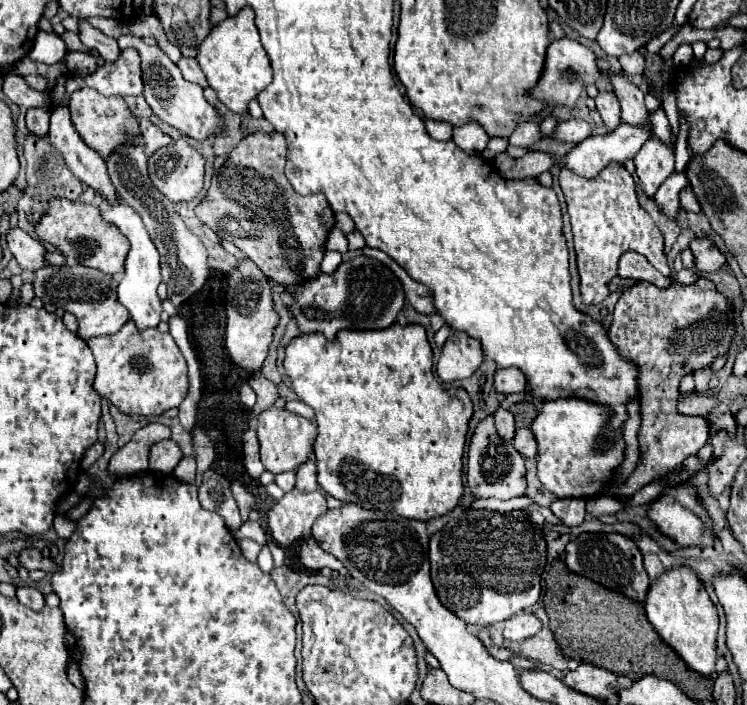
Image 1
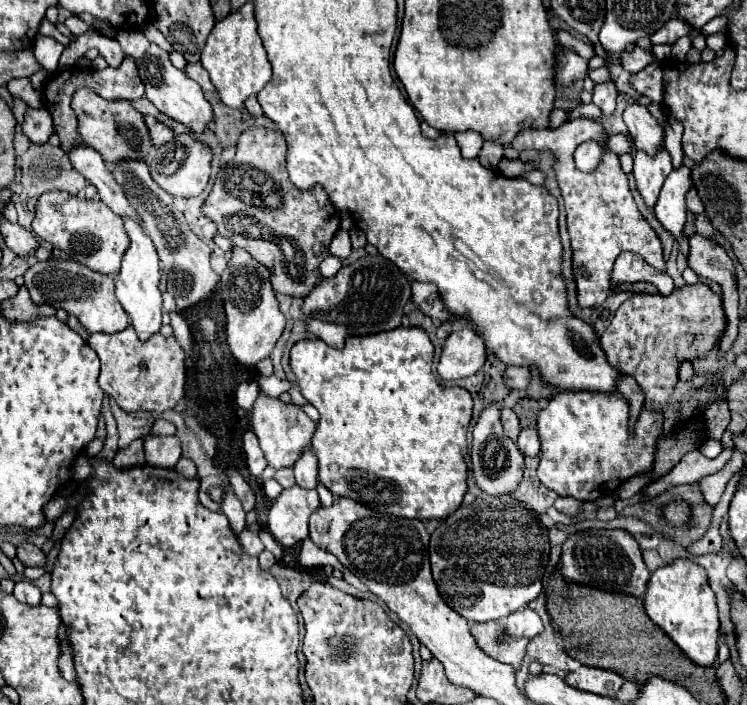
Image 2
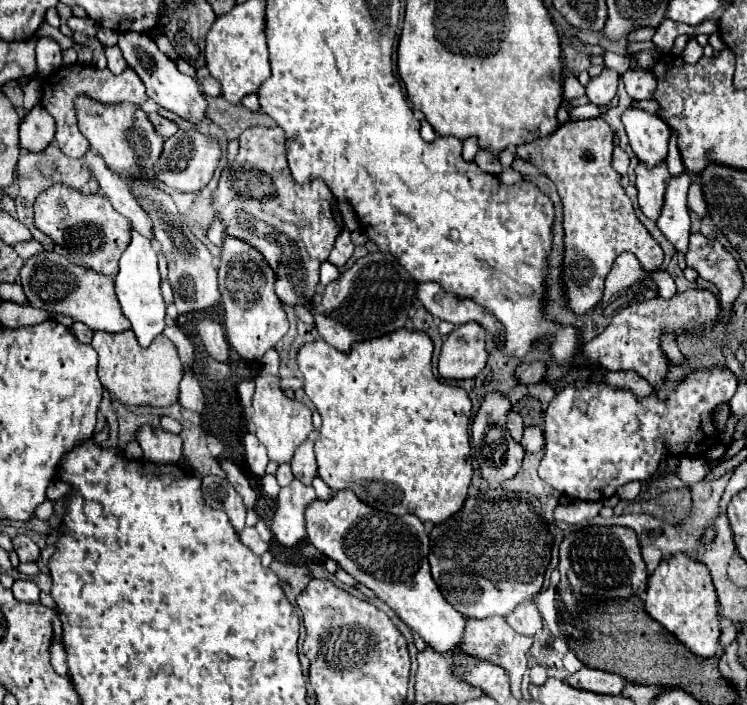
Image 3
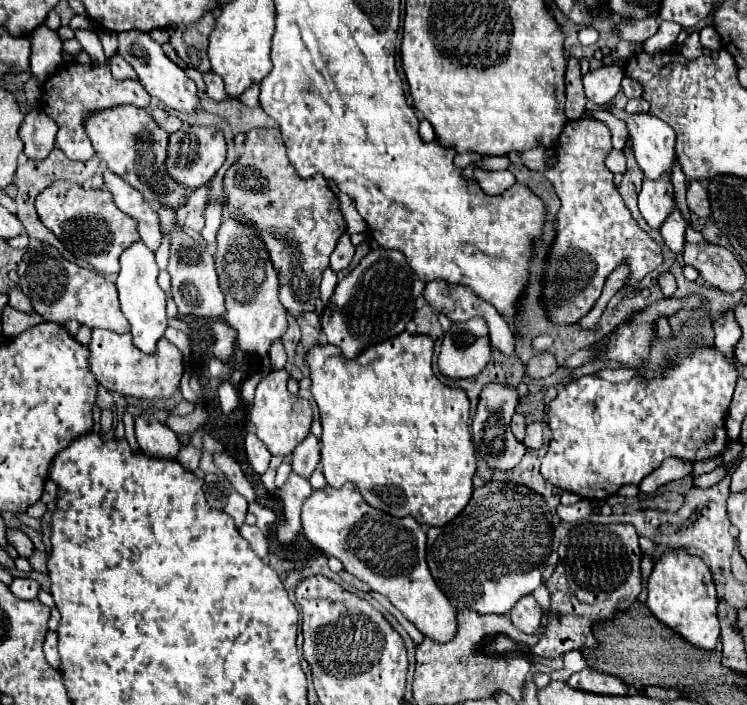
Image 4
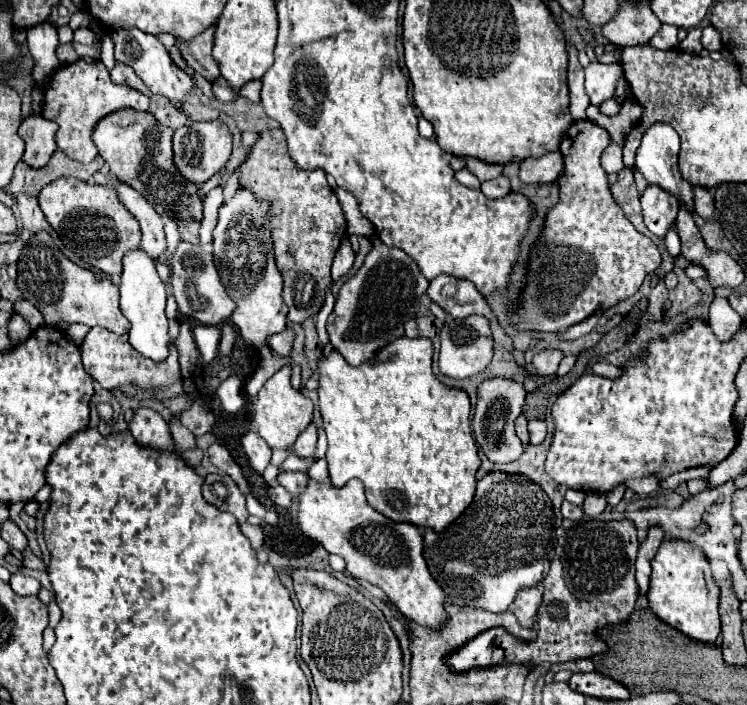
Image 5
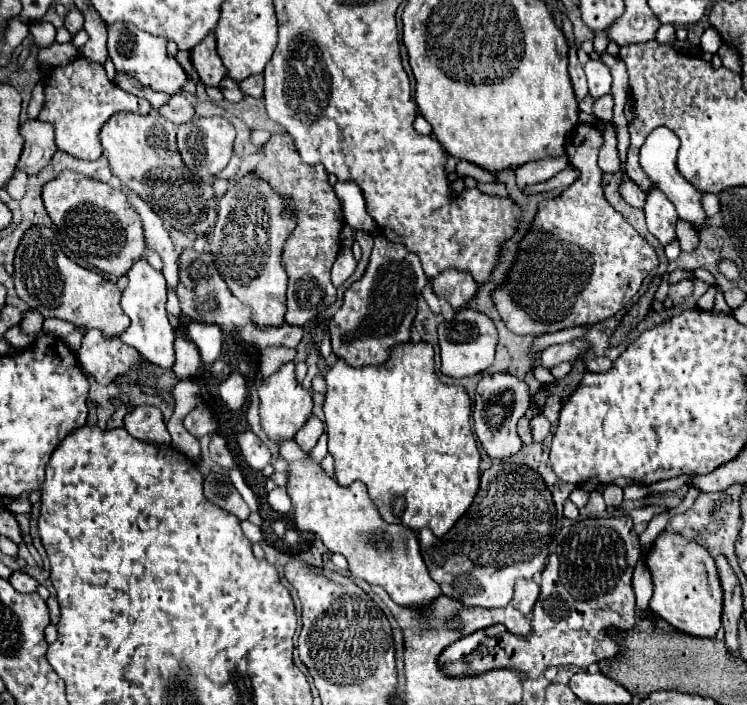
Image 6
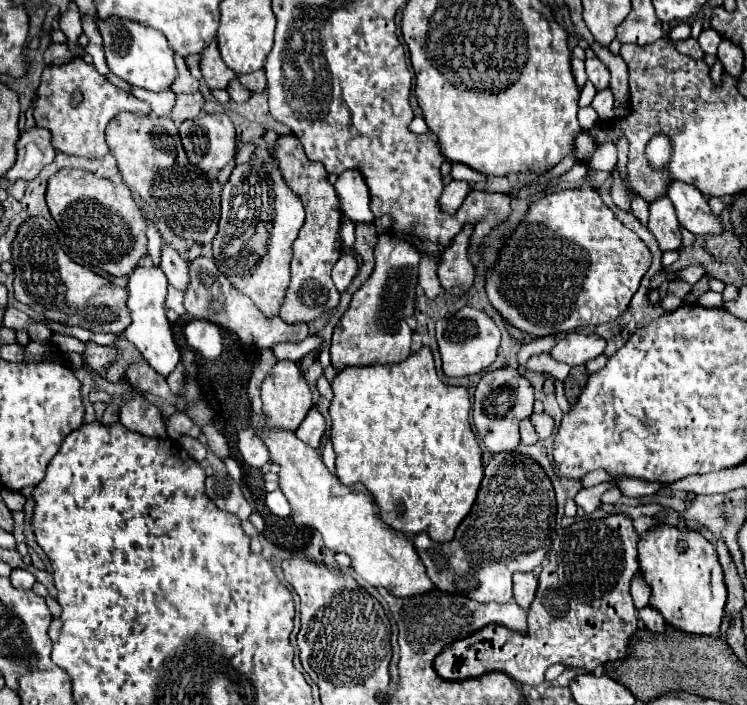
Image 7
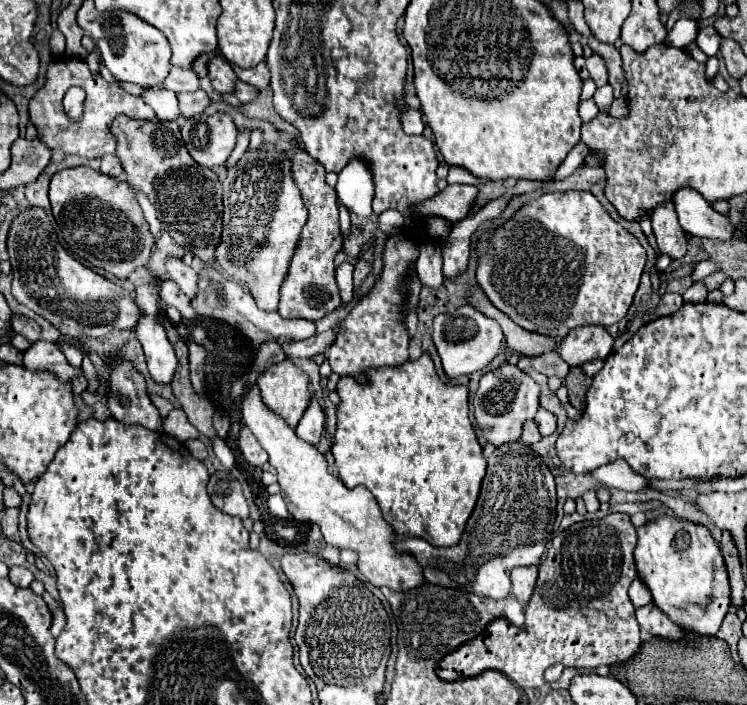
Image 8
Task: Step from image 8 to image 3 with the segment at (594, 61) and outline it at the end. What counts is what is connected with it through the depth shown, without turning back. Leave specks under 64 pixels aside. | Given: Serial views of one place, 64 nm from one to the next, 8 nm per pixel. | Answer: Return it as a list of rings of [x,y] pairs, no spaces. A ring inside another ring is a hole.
[[[604,68],[604,72],[596,78],[590,80],[588,88],[586,88],[586,96],[592,104],[596,106],[608,106],[612,102],[612,98],[616,96],[616,86],[618,86],[618,72]]]

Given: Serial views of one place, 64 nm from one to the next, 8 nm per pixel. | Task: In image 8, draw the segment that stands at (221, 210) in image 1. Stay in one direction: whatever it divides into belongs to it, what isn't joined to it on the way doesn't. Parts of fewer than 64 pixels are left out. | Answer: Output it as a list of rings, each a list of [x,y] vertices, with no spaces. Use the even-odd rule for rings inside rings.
[[[294,140],[290,142],[288,156],[292,160],[292,168],[290,168],[292,180],[302,192],[304,204],[308,208],[308,222],[302,228],[302,236],[294,250],[288,278],[284,280],[280,290],[282,298],[280,298],[278,314],[286,320],[292,320],[292,318],[318,320],[342,304],[340,292],[334,280],[334,268],[336,268],[334,258],[342,250],[342,234],[338,228],[338,200],[336,200],[334,188],[328,186],[324,180],[326,176],[324,166],[312,160]]]

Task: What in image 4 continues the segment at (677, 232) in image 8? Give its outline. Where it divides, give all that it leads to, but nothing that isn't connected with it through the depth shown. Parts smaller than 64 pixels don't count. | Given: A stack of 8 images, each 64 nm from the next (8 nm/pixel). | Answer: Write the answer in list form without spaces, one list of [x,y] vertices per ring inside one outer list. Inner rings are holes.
[[[648,176],[642,178],[642,190],[638,194],[638,206],[644,220],[658,230],[668,212],[674,208],[674,188],[668,176],[660,176],[650,180]]]

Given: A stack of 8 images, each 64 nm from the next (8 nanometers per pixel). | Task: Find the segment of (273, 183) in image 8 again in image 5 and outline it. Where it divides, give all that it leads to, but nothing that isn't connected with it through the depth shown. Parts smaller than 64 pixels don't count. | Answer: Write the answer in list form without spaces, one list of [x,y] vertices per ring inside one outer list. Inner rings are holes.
[[[238,190],[234,198],[220,208],[218,226],[214,228],[214,262],[216,262],[220,280],[228,296],[236,302],[232,324],[238,326],[242,340],[254,346],[256,350],[268,346],[268,338],[286,328],[286,308],[282,300],[282,276],[272,258],[272,240],[270,240],[266,210],[268,210],[268,202],[256,202],[248,190]]]

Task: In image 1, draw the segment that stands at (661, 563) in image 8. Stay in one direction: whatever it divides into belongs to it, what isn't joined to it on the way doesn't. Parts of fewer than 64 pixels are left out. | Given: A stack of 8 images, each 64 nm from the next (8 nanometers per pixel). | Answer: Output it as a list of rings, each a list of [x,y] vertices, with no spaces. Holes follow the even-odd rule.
[[[676,568],[654,580],[650,584],[644,608],[654,630],[670,648],[674,648],[674,652],[688,664],[690,670],[702,676],[710,676],[714,672],[718,612],[710,602],[708,592],[690,568]]]

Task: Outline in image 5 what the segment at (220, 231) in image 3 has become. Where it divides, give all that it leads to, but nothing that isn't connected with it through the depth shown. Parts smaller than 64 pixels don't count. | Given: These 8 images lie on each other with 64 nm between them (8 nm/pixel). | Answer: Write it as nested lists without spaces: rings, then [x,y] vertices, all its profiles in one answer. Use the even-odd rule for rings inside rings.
[[[214,188],[206,200],[204,200],[204,220],[200,226],[200,242],[202,244],[210,244],[212,242],[212,232],[216,228],[218,222],[218,210],[224,204],[224,196],[222,196],[222,188]]]

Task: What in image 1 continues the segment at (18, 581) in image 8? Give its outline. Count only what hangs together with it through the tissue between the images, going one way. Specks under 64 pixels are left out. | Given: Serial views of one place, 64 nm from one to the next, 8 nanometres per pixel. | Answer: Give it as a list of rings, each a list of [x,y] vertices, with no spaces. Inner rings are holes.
[[[22,586],[22,588],[18,588],[16,598],[18,598],[24,606],[28,606],[28,608],[32,608],[32,610],[36,610],[36,612],[40,612],[40,610],[46,606],[44,594],[42,594],[40,590],[32,588],[32,586]]]

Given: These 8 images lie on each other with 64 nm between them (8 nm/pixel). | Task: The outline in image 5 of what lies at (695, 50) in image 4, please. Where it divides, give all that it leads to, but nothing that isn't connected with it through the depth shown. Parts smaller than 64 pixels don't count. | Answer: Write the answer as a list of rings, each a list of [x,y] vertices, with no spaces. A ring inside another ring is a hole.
[[[702,28],[691,29],[687,37],[679,43],[678,48],[692,55],[700,55],[703,47],[701,44]]]

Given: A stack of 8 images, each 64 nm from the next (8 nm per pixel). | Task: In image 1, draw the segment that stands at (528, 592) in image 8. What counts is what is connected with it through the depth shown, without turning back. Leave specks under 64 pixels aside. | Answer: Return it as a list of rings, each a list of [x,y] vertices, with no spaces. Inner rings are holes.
[[[518,612],[510,620],[504,622],[504,638],[510,642],[522,642],[524,638],[532,636],[534,632],[540,630],[540,620],[534,614],[528,612]]]

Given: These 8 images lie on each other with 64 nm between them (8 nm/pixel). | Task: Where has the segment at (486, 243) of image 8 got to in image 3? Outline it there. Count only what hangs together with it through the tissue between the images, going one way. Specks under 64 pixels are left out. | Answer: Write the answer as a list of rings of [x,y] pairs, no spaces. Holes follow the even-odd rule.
[[[588,118],[588,120],[570,120],[566,124],[562,124],[556,132],[520,144],[516,146],[516,154],[522,158],[530,158],[544,174],[548,174],[548,178],[556,184],[558,194],[562,198],[564,204],[564,246],[566,246],[566,254],[564,254],[564,282],[568,288],[568,300],[570,300],[570,308],[576,314],[586,314],[590,312],[604,294],[604,280],[612,268],[612,262],[616,260],[618,254],[622,252],[632,252],[640,264],[646,270],[658,270],[662,266],[662,248],[660,244],[652,238],[652,234],[646,230],[646,226],[638,220],[634,206],[630,202],[630,198],[626,196],[620,180],[622,176],[612,168],[612,150],[614,150],[614,134],[610,130],[610,126],[602,120],[602,118]],[[590,154],[592,162],[582,162],[582,156]]]

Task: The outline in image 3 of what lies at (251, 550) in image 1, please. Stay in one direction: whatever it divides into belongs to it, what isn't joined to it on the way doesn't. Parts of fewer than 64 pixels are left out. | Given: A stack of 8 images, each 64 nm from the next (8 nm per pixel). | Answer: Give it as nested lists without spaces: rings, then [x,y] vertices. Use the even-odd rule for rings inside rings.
[[[244,528],[244,530],[240,532],[240,540],[242,540],[242,544],[244,544],[246,548],[250,548],[256,556],[260,556],[260,554],[264,554],[264,552],[268,550],[268,544],[260,540],[256,528]]]

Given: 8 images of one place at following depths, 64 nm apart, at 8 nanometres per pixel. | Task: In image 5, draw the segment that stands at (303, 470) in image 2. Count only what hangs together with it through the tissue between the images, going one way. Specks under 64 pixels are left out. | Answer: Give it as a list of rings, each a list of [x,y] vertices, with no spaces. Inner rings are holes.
[[[310,424],[310,426],[304,430],[304,434],[298,436],[298,440],[296,440],[296,444],[294,444],[294,454],[296,454],[298,458],[314,458],[314,454],[316,454],[316,438],[318,438],[316,426]]]

